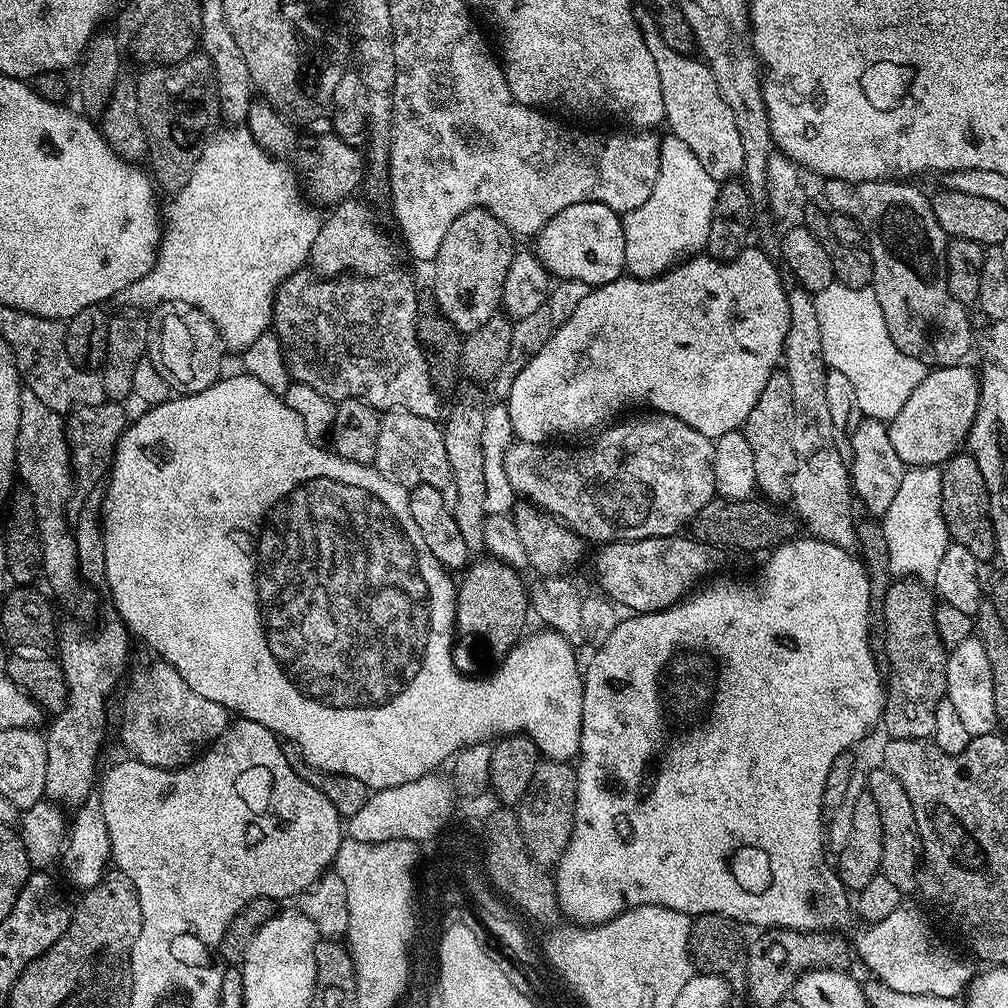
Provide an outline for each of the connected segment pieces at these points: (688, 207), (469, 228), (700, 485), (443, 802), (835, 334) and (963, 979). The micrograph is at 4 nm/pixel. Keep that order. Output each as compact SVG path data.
M700 188L700 194L706 194L706 198L702 196L702 200L694 200L692 196L684 198L680 196L658 196L652 192L650 198L646 198L646 202L642 202L642 206L638 206L633 212L627 213L623 217L624 221L624 241L626 242L626 258L624 259L624 267L632 274L659 274L667 272L669 268L681 263L685 258L691 258L697 254L703 253L707 246L707 235L710 234L712 215L715 212L715 204L710 204L708 198L708 188Z
M471 208L450 222L450 230L446 230L442 246L438 246L430 292L461 334L478 330L486 318L497 315L504 298L506 272L518 251L512 240L514 233L485 208Z
M659 414L637 416L640 416L637 420L624 418L603 429L608 434L608 440L604 440L604 448L600 448L600 452L592 452L592 456L588 456L588 460L572 460L572 472L588 472L588 484L580 484L580 492L584 492L584 496L592 496L592 532L596 532L596 542L619 542L621 540L641 540L655 536L677 535L683 529L680 527L683 524L685 527L700 513L702 506L706 506L716 496L716 483L714 482L716 446L714 441L706 434L698 434L698 430L694 430L694 426L686 426L686 422L673 416Z
M429 774L414 782L406 782L402 786L390 786L373 791L366 806L362 806L358 814L347 817L347 835L358 841L361 839L390 841L391 836L429 836L449 809L449 789L454 785L447 775L446 777L440 775Z
M834 282L826 290L815 293L814 299L822 330L825 365L849 376L865 417L879 417L880 408L888 408L889 417L896 416L898 410L906 406L906 398L910 398L914 386L922 382L926 366L918 358L910 358L894 346L875 287L851 288Z
M901 906L884 920L868 924L865 932L854 942L854 952L869 968L875 979L890 986L898 993L956 998L971 985L974 971L959 951L949 950L931 943L926 932L932 922L916 908Z

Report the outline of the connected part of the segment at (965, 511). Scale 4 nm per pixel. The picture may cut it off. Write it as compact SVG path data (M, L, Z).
M957 454L943 465L940 477L940 509L948 527L949 537L966 546L970 554L981 562L997 555L996 530L992 525L992 507L988 501L988 487L978 470L978 462L970 454Z

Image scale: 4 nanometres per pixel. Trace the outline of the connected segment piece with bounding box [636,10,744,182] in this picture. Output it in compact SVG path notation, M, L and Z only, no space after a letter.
M648 10L636 12L636 21L644 31L644 41L658 66L658 82L662 82L662 102L664 118L671 135L682 138L702 166L706 166L706 174L717 182L727 182L739 177L744 170L744 151L742 150L742 134L738 134L738 122L734 120L734 110L726 102L718 90L718 82L714 82L712 69L703 59L695 55L683 56L678 50L670 50L660 33L660 25L656 23L653 13Z

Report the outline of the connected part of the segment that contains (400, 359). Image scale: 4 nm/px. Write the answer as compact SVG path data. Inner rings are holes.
M299 270L280 281L272 302L272 324L280 329L287 344L285 362L297 384L305 384L333 402L365 400L379 410L400 410L431 420L439 417L441 393L432 380L424 348L416 337L418 291L408 272L389 270L377 276L345 274L313 278Z

